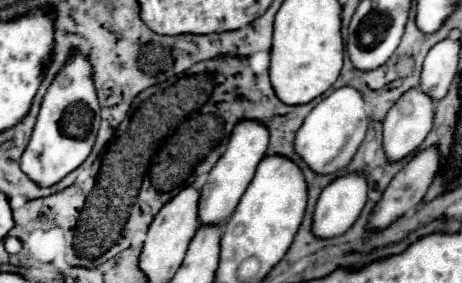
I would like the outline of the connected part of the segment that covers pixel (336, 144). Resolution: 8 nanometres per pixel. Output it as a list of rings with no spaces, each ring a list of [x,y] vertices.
[[[338,88],[330,96],[326,96],[320,104],[312,108],[312,112],[306,116],[302,128],[296,132],[296,152],[302,156],[302,160],[318,174],[330,174],[338,168],[344,168],[360,142],[366,136],[368,128],[368,114],[366,104],[360,92],[356,88]]]

